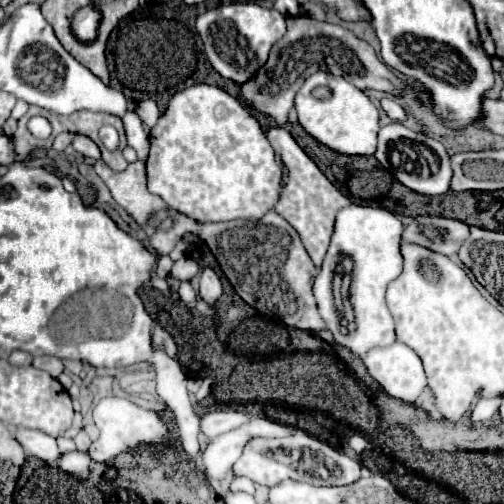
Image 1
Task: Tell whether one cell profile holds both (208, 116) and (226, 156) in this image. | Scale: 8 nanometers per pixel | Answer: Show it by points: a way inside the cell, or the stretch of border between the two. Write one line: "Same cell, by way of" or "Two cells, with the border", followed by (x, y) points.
Same cell, by way of (224, 137)

